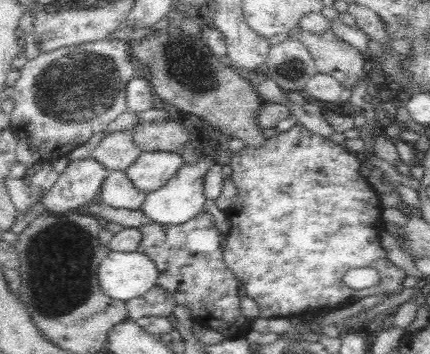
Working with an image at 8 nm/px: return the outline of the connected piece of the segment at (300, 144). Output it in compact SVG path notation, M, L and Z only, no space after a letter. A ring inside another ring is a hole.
M296 123L295 126L285 132L279 132L274 137L268 138L264 143L264 147L255 148L254 146L246 146L238 153L234 153L229 161L228 170L238 189L237 201L228 213L231 221L231 228L228 238L223 242L223 263L227 269L241 283L241 289L245 296L250 297L260 309L262 318L290 318L292 316L319 314L320 312L334 312L339 306L352 304L353 301L360 300L368 296L397 296L403 288L403 283L407 277L406 273L393 265L386 257L384 248L380 246L378 237L385 230L384 220L382 219L383 208L379 193L369 184L368 180L360 176L360 166L363 158L348 152L342 144L336 144L330 138L324 138L318 134L310 133L302 124ZM361 267L373 267L379 274L380 283L368 289L356 291L344 284L344 275L350 269L358 269Z

